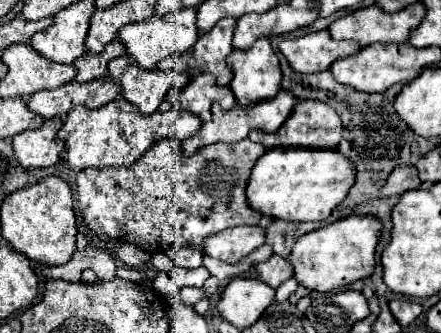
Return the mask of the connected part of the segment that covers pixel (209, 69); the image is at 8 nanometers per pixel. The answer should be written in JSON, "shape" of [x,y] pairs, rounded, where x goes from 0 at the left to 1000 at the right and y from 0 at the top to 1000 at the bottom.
{"shape":[[[512,51],[499,57],[499,69],[490,69],[490,81],[481,81],[472,99],[463,99],[444,141],[435,141],[435,153],[426,165],[408,165],[408,171],[376,171],[367,177],[354,207],[358,213],[408,213],[408,219],[426,219],[426,225],[485,225],[490,249],[499,261],[522,249],[522,213],[512,201],[512,171],[526,159],[526,99],[535,81],[535,57]]]}

